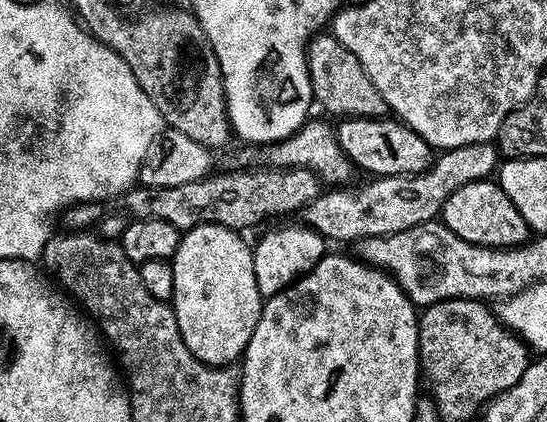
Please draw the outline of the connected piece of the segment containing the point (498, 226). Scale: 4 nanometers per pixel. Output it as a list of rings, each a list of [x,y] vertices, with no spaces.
[[[489,178],[469,182],[451,194],[443,207],[443,222],[452,232],[459,234],[459,238],[485,248],[519,248],[531,236],[529,224],[523,214],[519,214],[515,202],[507,198],[500,183]]]

